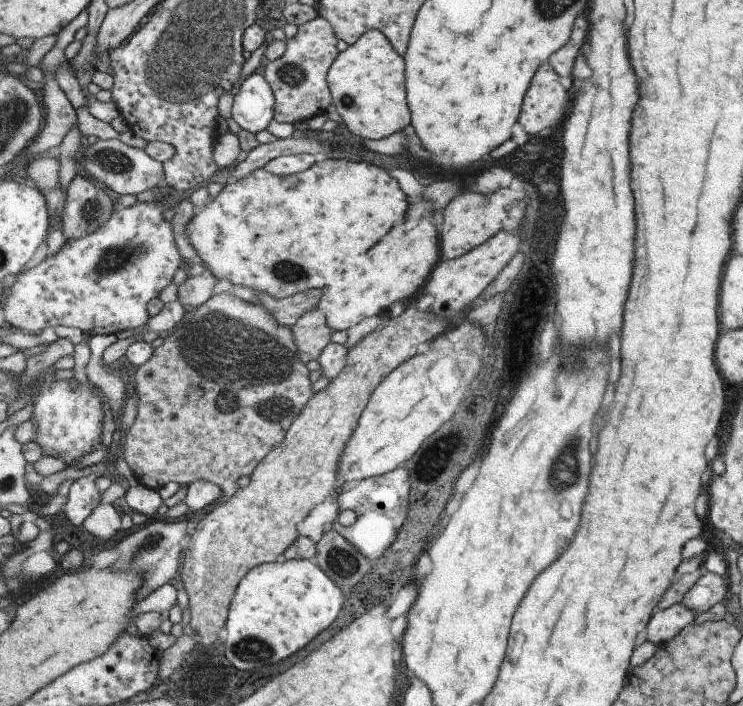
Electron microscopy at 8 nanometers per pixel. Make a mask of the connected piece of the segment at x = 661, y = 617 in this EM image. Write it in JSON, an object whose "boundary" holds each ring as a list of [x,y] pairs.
{"boundary":[[[683,602],[675,604],[673,608],[667,608],[667,610],[655,610],[645,628],[645,638],[647,638],[647,642],[661,646],[661,644],[669,642],[685,626],[691,626],[693,622],[695,622],[695,612],[691,608],[687,608]]]}

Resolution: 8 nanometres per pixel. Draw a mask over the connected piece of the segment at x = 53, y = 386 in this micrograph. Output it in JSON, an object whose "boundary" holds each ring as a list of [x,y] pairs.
{"boundary":[[[43,374],[43,382],[37,388],[37,398],[33,400],[33,414],[31,418],[39,424],[37,444],[43,456],[63,458],[69,464],[83,454],[89,454],[101,446],[101,426],[103,426],[103,408],[101,400],[91,392],[93,384],[73,386],[73,382],[55,382],[53,374]]]}

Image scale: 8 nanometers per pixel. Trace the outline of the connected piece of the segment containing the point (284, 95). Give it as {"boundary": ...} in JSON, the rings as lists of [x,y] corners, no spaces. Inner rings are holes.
{"boundary":[[[317,16],[315,20],[299,26],[295,38],[287,42],[289,42],[287,54],[277,62],[269,62],[263,74],[277,96],[275,120],[281,124],[287,122],[295,124],[295,122],[305,122],[313,116],[323,116],[325,110],[329,110],[329,106],[335,102],[335,96],[331,94],[329,72],[341,52],[337,48],[339,42],[337,32],[333,24],[323,16]]]}

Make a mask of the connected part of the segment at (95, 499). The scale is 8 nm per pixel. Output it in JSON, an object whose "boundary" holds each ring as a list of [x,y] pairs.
{"boundary":[[[91,474],[87,478],[81,478],[79,482],[73,482],[67,504],[65,504],[65,516],[71,524],[83,526],[85,520],[101,506],[101,490],[97,486],[97,478]]]}

